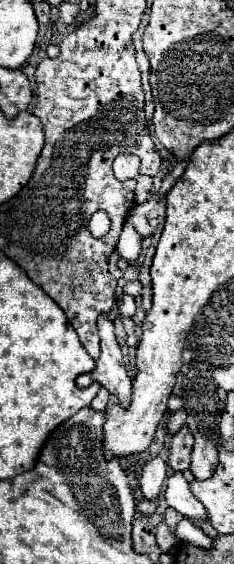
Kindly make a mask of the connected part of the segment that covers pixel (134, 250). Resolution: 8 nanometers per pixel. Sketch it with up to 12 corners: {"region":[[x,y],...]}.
{"region":[[126,213],[116,253],[138,267],[140,235]]}

